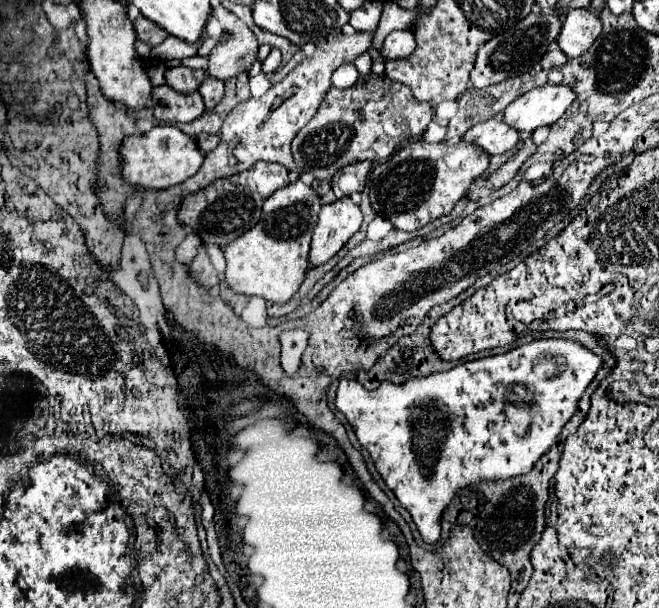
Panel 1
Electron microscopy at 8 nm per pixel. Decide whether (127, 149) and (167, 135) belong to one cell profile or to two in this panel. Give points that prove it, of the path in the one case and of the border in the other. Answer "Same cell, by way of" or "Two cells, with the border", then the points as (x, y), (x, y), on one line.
Same cell, by way of (147, 142)

